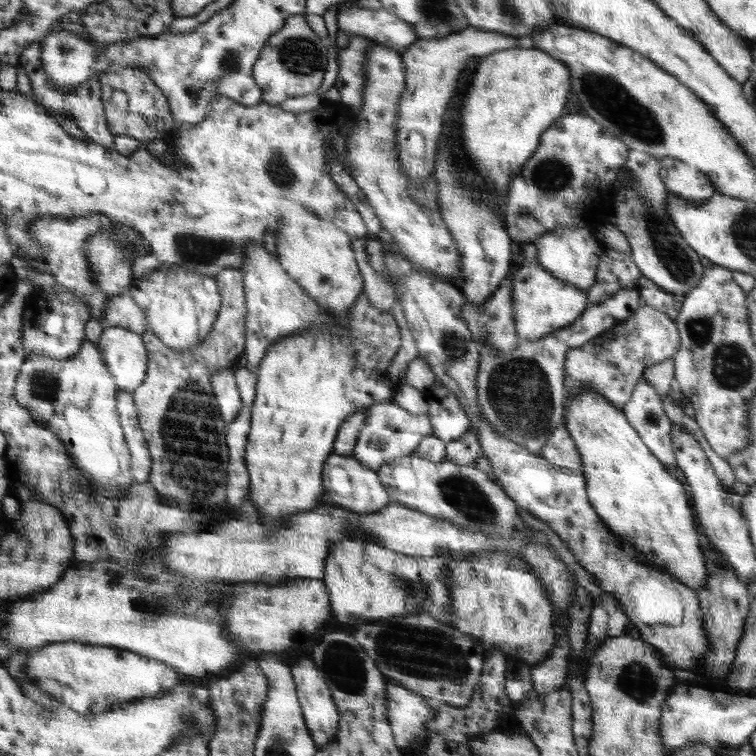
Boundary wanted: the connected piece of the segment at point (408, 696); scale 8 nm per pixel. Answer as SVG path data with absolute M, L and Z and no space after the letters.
M388 677L386 681L387 692L390 693L387 716L390 717L392 732L395 735L395 743L399 745L399 750L402 752L402 749L416 744L418 738L426 735L428 722L432 722L432 719L436 718L437 704L432 704L426 697L404 688L403 685L400 685L396 680L392 680L392 678Z

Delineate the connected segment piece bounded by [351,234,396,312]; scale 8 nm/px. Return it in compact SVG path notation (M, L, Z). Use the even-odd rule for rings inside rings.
M371 236L353 239L351 244L355 249L355 260L358 262L359 270L363 274L363 280L366 282L366 291L368 299L377 309L384 312L390 312L390 308L396 302L396 293L394 287L380 275L374 268L368 264L368 253L366 253L366 242Z

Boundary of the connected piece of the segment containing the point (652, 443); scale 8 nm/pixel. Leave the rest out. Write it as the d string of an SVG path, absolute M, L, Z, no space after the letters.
M643 377L624 407L624 413L654 455L668 465L669 471L675 468L678 464L675 460L674 438L671 436L673 422L664 413L662 397Z

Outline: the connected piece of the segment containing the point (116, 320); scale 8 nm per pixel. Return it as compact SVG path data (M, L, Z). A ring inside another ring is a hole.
M130 292L112 295L112 303L108 303L106 328L122 327L133 329L144 336L150 331L147 312L142 308Z

